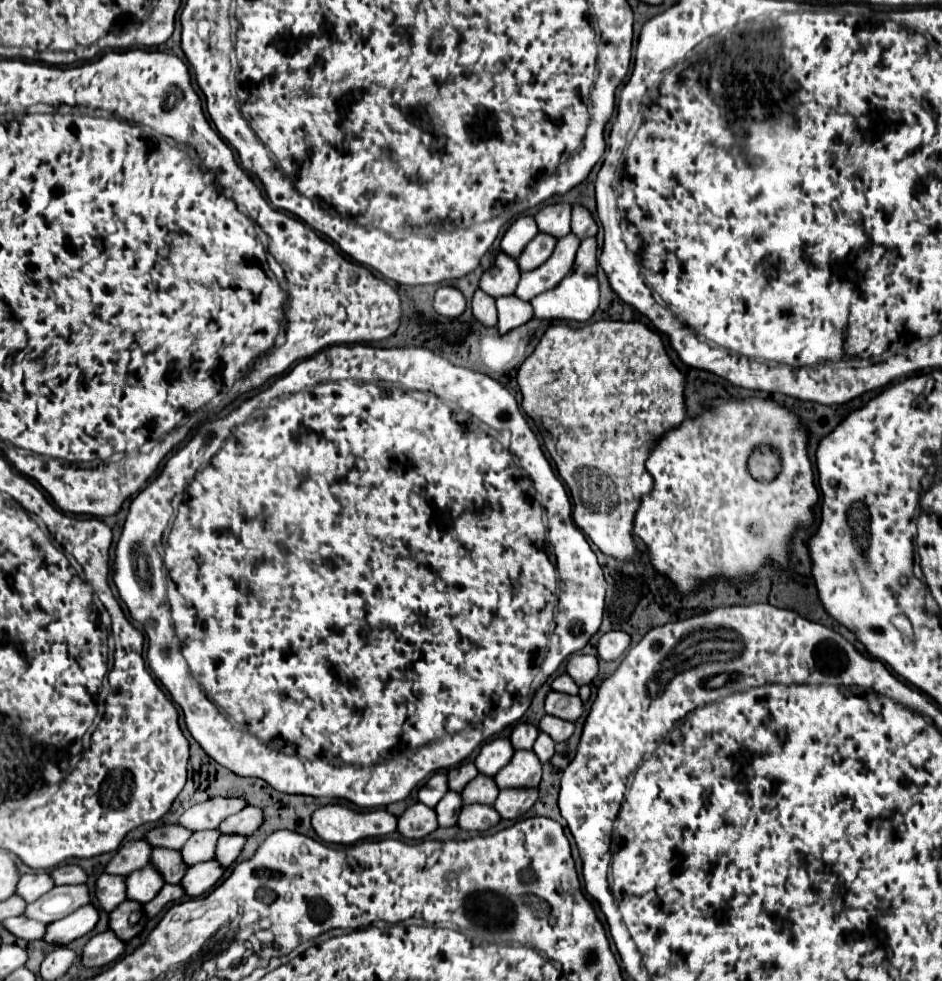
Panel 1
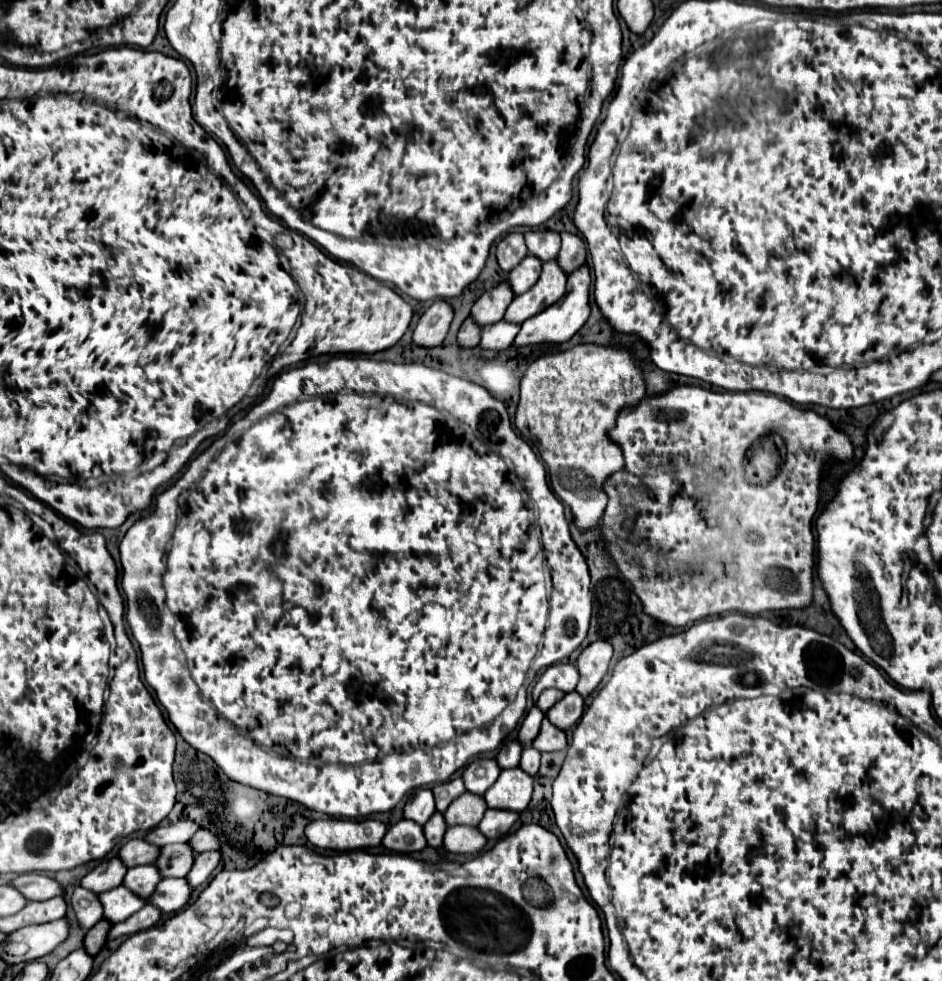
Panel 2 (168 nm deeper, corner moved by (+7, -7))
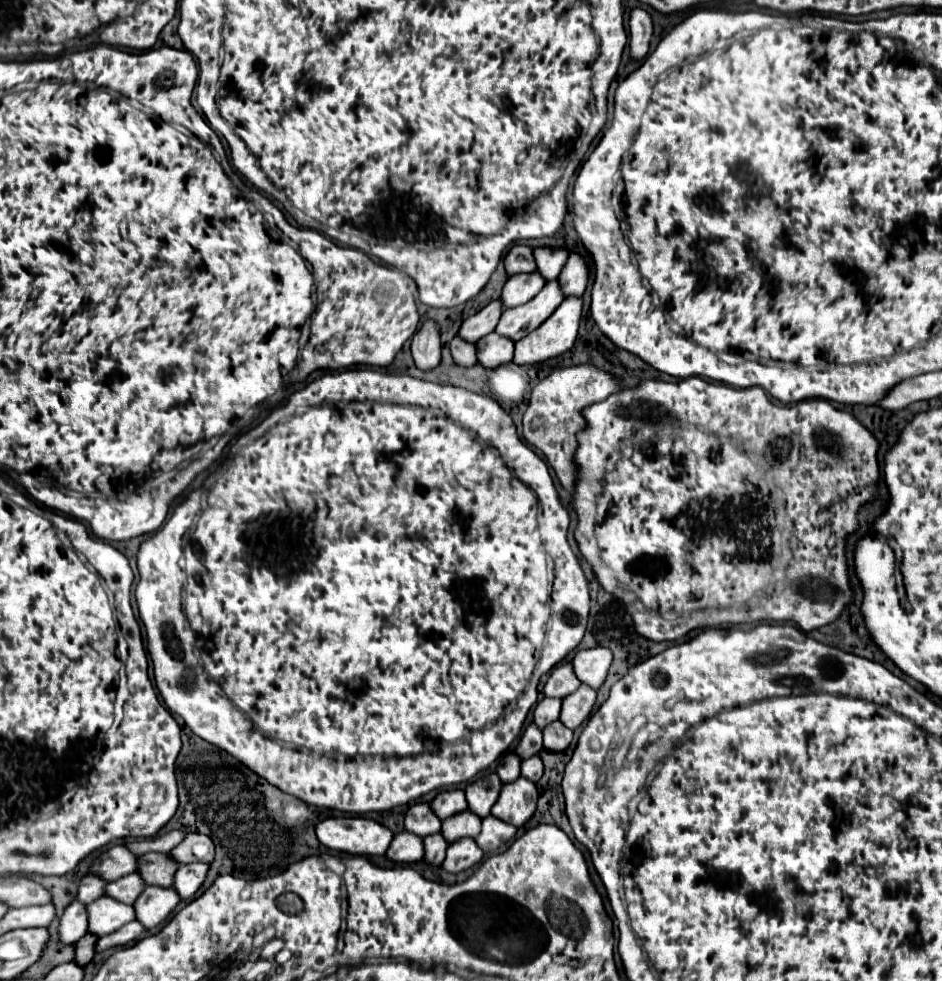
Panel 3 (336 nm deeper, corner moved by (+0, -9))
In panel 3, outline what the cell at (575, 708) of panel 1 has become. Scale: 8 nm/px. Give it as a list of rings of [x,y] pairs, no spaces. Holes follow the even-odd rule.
[[[582,684],[574,694],[566,696],[562,700],[562,712],[560,712],[560,722],[570,728],[576,730],[592,712],[592,706],[596,702],[596,692]]]

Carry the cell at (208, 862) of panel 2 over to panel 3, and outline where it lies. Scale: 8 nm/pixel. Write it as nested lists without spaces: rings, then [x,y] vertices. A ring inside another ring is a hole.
[[[194,862],[194,864],[186,864],[186,866],[178,868],[178,876],[174,882],[176,892],[182,898],[194,896],[198,892],[198,888],[204,884],[208,870],[210,870],[210,864],[206,864],[206,862]]]

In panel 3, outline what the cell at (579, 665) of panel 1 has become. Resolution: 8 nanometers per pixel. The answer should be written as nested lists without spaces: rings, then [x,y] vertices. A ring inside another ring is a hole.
[[[566,662],[566,664],[556,666],[550,672],[550,676],[548,676],[546,684],[544,684],[544,694],[546,696],[554,696],[554,698],[566,698],[568,694],[576,692],[580,684],[582,682],[576,678],[572,664]]]

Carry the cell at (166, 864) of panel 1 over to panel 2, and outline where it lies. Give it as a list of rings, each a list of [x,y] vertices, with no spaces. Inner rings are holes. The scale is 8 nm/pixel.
[[[147,864],[129,868],[123,878],[123,886],[127,886],[127,890],[131,890],[133,894],[139,894],[139,898],[149,898],[159,880],[161,880],[159,870],[153,864]]]

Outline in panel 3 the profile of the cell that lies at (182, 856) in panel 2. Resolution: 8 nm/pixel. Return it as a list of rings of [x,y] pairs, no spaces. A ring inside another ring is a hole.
[[[150,852],[138,858],[138,874],[144,876],[146,884],[170,888],[174,884],[174,874],[180,864],[170,854]]]

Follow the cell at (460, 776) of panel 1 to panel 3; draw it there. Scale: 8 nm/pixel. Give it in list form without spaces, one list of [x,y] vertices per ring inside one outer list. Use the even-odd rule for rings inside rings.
[[[454,788],[454,790],[444,790],[440,792],[432,802],[430,802],[434,814],[438,814],[440,820],[448,818],[448,816],[454,816],[462,810],[468,808],[468,802],[466,802],[466,796],[464,796],[464,790],[460,788]]]

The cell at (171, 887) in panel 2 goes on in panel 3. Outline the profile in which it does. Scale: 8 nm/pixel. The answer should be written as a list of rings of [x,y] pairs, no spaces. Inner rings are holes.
[[[148,886],[136,900],[134,908],[138,910],[138,920],[146,924],[146,928],[156,928],[158,924],[166,922],[180,902],[182,898],[174,888]]]

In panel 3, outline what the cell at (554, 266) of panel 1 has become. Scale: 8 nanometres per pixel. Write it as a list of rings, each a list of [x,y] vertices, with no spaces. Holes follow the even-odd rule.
[[[550,280],[530,302],[516,308],[508,308],[502,314],[496,332],[516,342],[524,338],[528,332],[536,330],[544,320],[548,320],[564,298],[566,296],[558,280]]]

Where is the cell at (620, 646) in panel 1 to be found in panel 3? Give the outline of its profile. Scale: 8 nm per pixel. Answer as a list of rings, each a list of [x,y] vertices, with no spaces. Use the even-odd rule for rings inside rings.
[[[598,646],[598,648],[588,648],[588,650],[578,650],[572,664],[574,664],[574,672],[578,680],[598,690],[606,680],[612,660],[614,660],[612,650]]]

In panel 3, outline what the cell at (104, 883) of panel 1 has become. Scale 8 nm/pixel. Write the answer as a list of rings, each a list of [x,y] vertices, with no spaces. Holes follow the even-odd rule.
[[[72,902],[60,920],[60,940],[64,944],[76,944],[88,932],[88,912],[82,902]]]

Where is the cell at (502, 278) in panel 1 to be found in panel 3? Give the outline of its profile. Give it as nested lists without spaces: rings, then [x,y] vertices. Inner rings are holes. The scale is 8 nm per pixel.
[[[494,300],[494,302],[490,302],[488,306],[484,306],[480,312],[476,312],[474,316],[466,318],[466,320],[462,322],[462,328],[460,328],[458,334],[460,334],[464,340],[478,342],[482,336],[486,336],[486,334],[490,334],[490,332],[496,330],[502,312],[504,312],[502,302],[500,302],[500,300]]]

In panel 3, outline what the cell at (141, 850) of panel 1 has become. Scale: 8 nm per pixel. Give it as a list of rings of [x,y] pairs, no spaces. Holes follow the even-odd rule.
[[[86,874],[82,880],[80,880],[80,886],[78,886],[78,896],[76,900],[82,900],[84,904],[90,904],[94,902],[96,898],[104,896],[104,890],[106,890],[106,880],[98,874]]]

